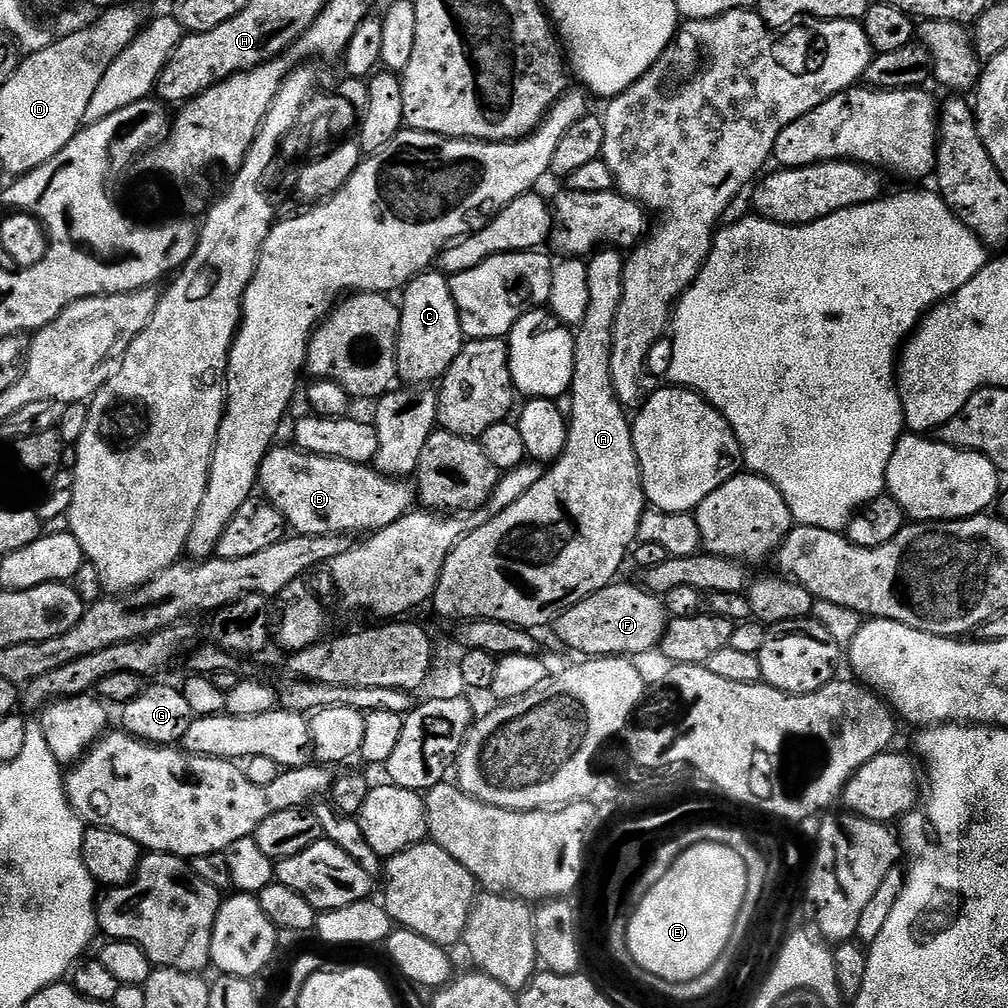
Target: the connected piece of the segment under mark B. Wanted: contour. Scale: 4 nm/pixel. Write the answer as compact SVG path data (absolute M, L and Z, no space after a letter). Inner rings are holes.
M274 446L266 454L260 467L258 488L263 499L271 502L283 514L285 525L293 533L301 536L348 536L352 532L375 534L413 511L414 488L407 479L383 476L375 467L367 464L355 464L329 456L315 456L309 452L301 452L295 446L280 447Z

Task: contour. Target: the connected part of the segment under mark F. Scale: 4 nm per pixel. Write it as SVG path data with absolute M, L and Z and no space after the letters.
M613 582L607 588L586 597L568 608L554 621L554 635L566 649L573 648L584 658L623 656L631 658L644 651L659 649L660 639L668 629L670 619L663 599L655 592L636 584Z

